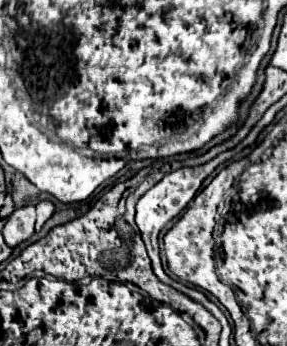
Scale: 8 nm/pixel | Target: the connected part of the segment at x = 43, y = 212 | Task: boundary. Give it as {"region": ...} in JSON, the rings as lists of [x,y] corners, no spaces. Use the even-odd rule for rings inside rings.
{"region":[[[39,201],[37,203],[37,223],[35,223],[35,231],[39,231],[43,227],[43,223],[53,215],[53,203],[51,201]]]}

